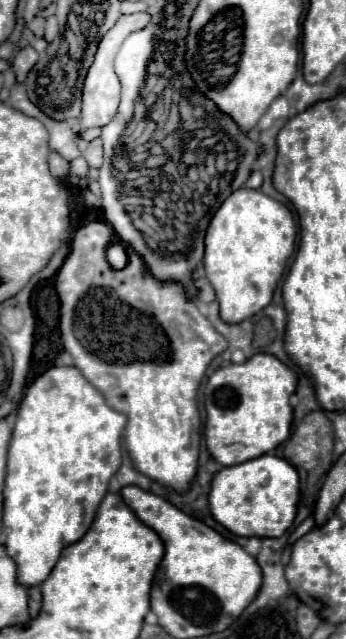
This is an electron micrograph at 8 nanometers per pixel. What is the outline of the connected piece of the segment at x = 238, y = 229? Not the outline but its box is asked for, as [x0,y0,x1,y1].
[204,188,296,324]

